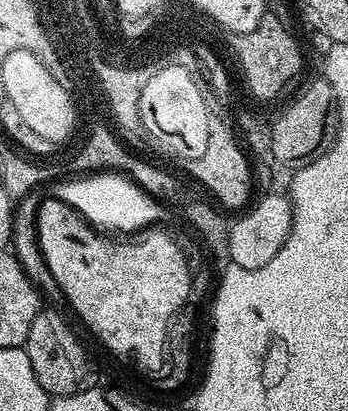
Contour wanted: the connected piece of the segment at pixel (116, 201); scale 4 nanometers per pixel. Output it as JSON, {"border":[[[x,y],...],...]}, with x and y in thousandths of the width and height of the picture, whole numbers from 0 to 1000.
{"border":[[[276,418],[230,431],[198,431],[175,443],[152,474],[170,489],[210,504],[264,550],[319,562],[382,567],[443,550],[468,528],[471,496],[417,467],[379,433],[339,418]]]}

